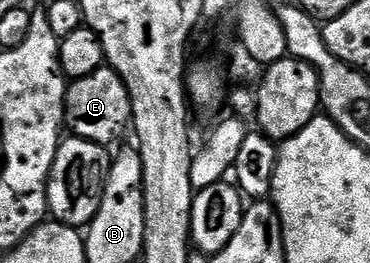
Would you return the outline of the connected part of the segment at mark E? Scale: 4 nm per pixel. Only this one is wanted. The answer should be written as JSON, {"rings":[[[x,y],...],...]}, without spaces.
{"rings":[[[109,66],[97,68],[92,74],[73,81],[66,90],[65,127],[71,133],[85,140],[91,140],[103,146],[110,143],[129,129],[132,124],[132,102],[128,86],[120,74]]]}

